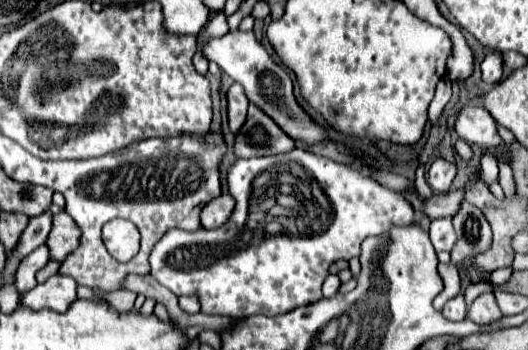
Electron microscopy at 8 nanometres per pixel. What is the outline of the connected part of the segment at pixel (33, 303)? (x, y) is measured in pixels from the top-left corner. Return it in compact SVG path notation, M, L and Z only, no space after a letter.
M53 275L35 289L21 295L21 305L33 311L37 309L53 309L57 313L65 313L71 303L77 301L77 285L75 279L67 275Z

